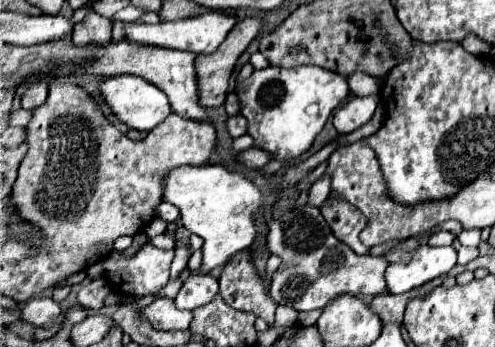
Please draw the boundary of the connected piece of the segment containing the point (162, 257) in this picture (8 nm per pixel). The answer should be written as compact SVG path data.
M147 242L127 260L121 258L121 254L111 252L105 258L105 274L115 292L147 296L167 284L171 262L173 250L161 250Z

